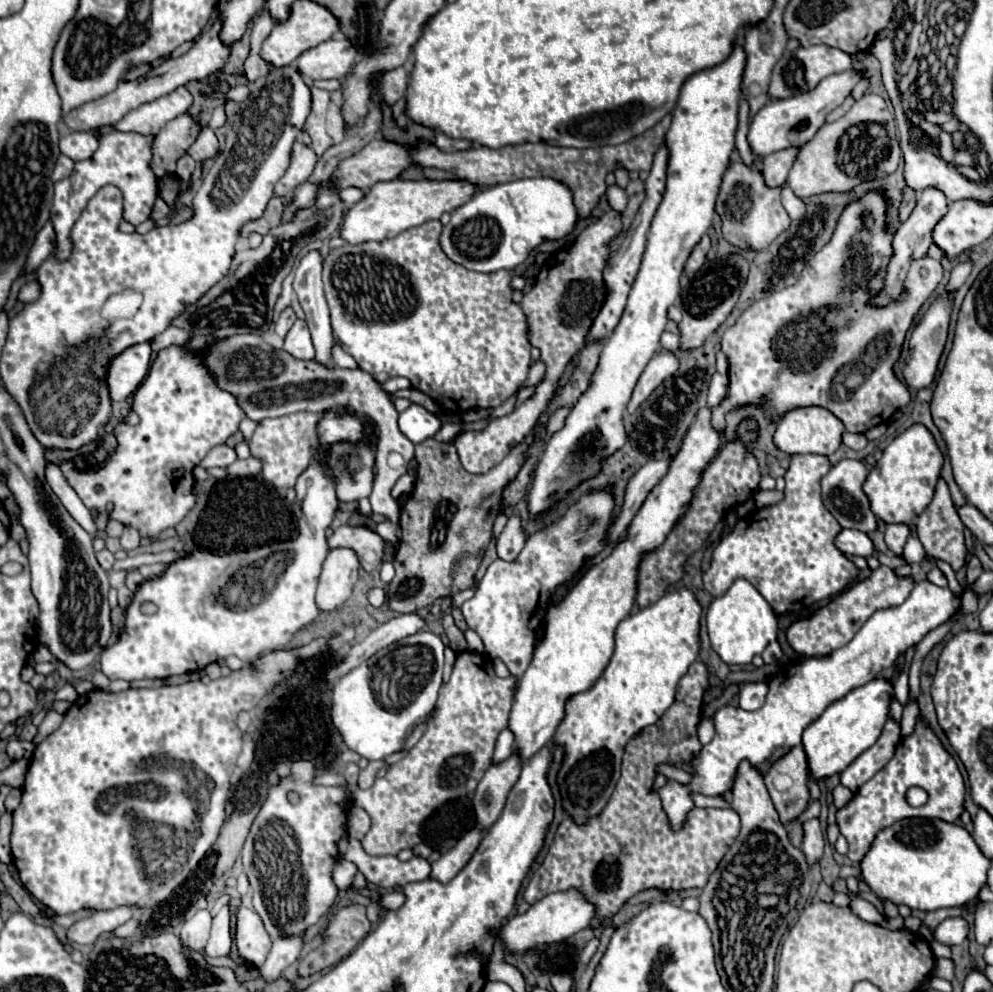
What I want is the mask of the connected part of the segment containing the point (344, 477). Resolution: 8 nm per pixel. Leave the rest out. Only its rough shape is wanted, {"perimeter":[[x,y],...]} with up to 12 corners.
{"perimeter":[[336,444],[326,462],[338,500],[370,496],[376,446]]}

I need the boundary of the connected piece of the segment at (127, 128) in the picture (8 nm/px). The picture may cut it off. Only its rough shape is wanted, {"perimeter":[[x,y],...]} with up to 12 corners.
{"perimeter":[[186,88],[128,112],[120,132],[156,136],[192,104]]}

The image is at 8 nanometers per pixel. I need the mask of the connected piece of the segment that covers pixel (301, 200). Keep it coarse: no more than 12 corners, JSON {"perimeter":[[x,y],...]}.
{"perimeter":[[300,184],[282,222],[292,220],[294,212],[314,202],[316,184]]}

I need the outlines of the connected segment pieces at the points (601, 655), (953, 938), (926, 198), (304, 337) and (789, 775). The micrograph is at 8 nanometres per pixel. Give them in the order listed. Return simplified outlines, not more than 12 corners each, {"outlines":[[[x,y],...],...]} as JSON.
{"outlines":[[[698,410],[626,538],[558,606],[508,722],[522,760],[610,662],[636,564],[720,448]],[[962,916],[946,918],[934,930],[942,944],[962,944],[968,922]],[[926,188],[892,238],[884,286],[868,304],[896,300],[912,260],[928,252],[946,212],[942,192]],[[296,320],[284,350],[300,360],[312,360],[314,348],[308,326]],[[802,746],[790,748],[764,774],[766,788],[794,846],[808,806],[810,780]]]}

